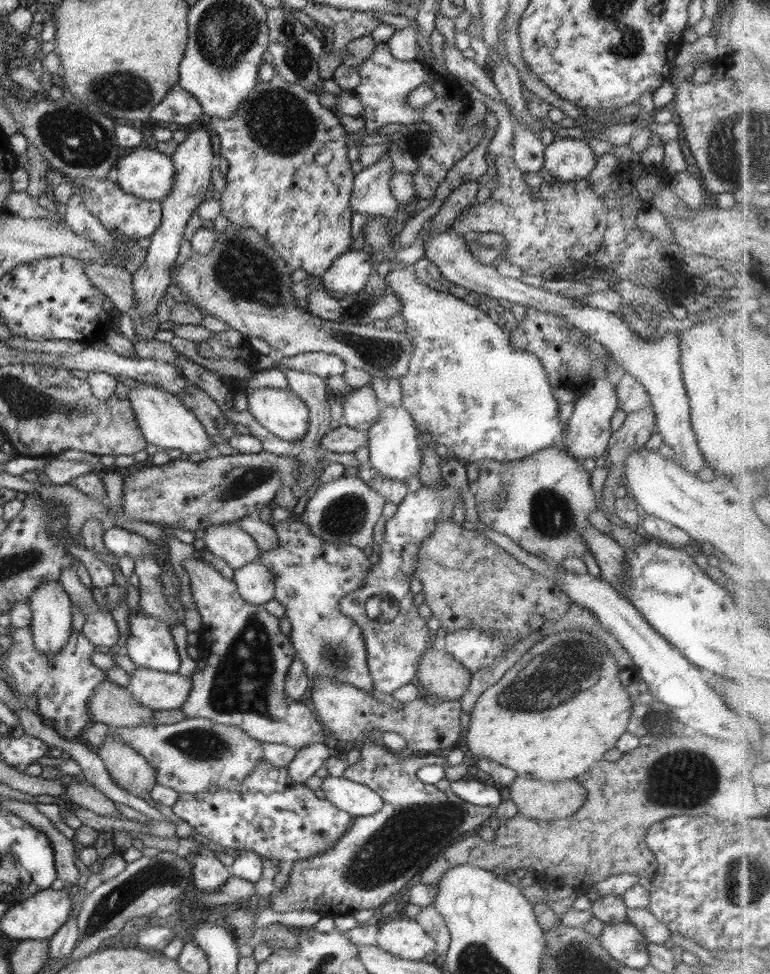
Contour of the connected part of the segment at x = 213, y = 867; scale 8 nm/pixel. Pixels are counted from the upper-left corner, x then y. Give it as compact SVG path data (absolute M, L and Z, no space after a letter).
M205 845L192 854L194 858L190 860L191 877L193 886L198 890L209 893L219 891L219 888L233 875L214 853Z

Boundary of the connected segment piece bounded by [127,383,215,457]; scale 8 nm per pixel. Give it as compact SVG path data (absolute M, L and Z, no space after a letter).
M141 383L140 386L134 386L129 390L127 398L133 406L138 428L147 444L154 444L161 450L178 448L184 453L184 457L193 452L206 452L212 448L212 444L215 444L192 410L176 396Z

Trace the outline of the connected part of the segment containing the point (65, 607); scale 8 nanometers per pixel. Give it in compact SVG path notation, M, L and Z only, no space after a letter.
M44 582L30 596L30 632L34 648L46 660L54 660L54 656L64 650L68 637L72 634L72 605L62 582Z

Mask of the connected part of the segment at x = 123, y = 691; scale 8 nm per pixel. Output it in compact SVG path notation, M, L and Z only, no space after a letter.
M103 680L89 698L89 713L96 723L112 727L152 725L155 711L145 707L128 689Z

